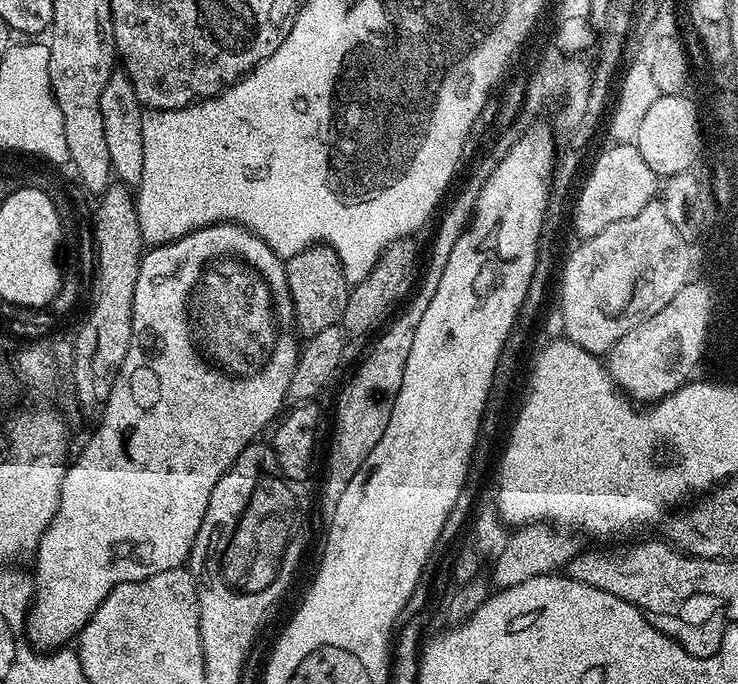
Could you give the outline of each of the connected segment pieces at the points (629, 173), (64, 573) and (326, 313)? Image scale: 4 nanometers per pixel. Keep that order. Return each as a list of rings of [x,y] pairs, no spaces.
[[[616,142],[611,145],[592,164],[592,173],[576,200],[576,232],[577,237],[587,238],[606,230],[614,222],[622,222],[622,218],[634,218],[646,205],[653,203],[658,196],[658,177],[650,166],[646,166],[646,158],[636,149],[635,143]]]
[[[235,222],[211,224],[177,240],[171,240],[168,244],[158,244],[145,251],[144,261],[140,263],[138,270],[138,286],[134,286],[130,350],[126,350],[122,370],[118,370],[114,390],[110,390],[110,402],[106,402],[106,410],[95,425],[96,433],[85,442],[80,457],[77,460],[75,457],[67,465],[60,491],[60,505],[50,526],[42,534],[39,547],[36,548],[34,591],[26,613],[26,640],[31,647],[37,650],[56,650],[67,645],[71,636],[72,639],[79,637],[94,610],[102,606],[106,594],[110,594],[114,586],[162,574],[171,568],[181,567],[187,561],[188,555],[192,553],[194,538],[202,526],[202,518],[206,514],[206,506],[210,502],[214,486],[218,486],[218,482],[231,469],[244,447],[253,443],[259,437],[256,435],[281,415],[280,407],[289,399],[288,387],[294,378],[301,349],[296,346],[292,349],[276,348],[280,340],[276,337],[276,320],[272,317],[272,292],[264,281],[264,272],[279,273],[281,268],[282,260],[276,255],[276,251],[260,236],[255,236],[249,228]]]
[[[317,242],[303,252],[287,257],[282,268],[288,275],[288,292],[296,303],[296,320],[304,327],[304,336],[311,337],[327,327],[339,325],[344,318],[350,285],[335,250],[327,243]]]

